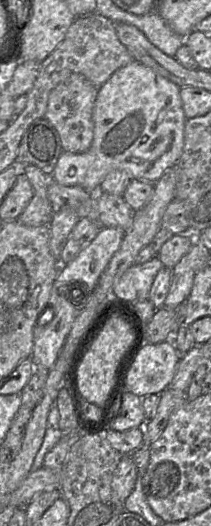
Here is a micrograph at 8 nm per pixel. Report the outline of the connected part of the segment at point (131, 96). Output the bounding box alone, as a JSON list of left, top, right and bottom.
[51,60,186,192]

